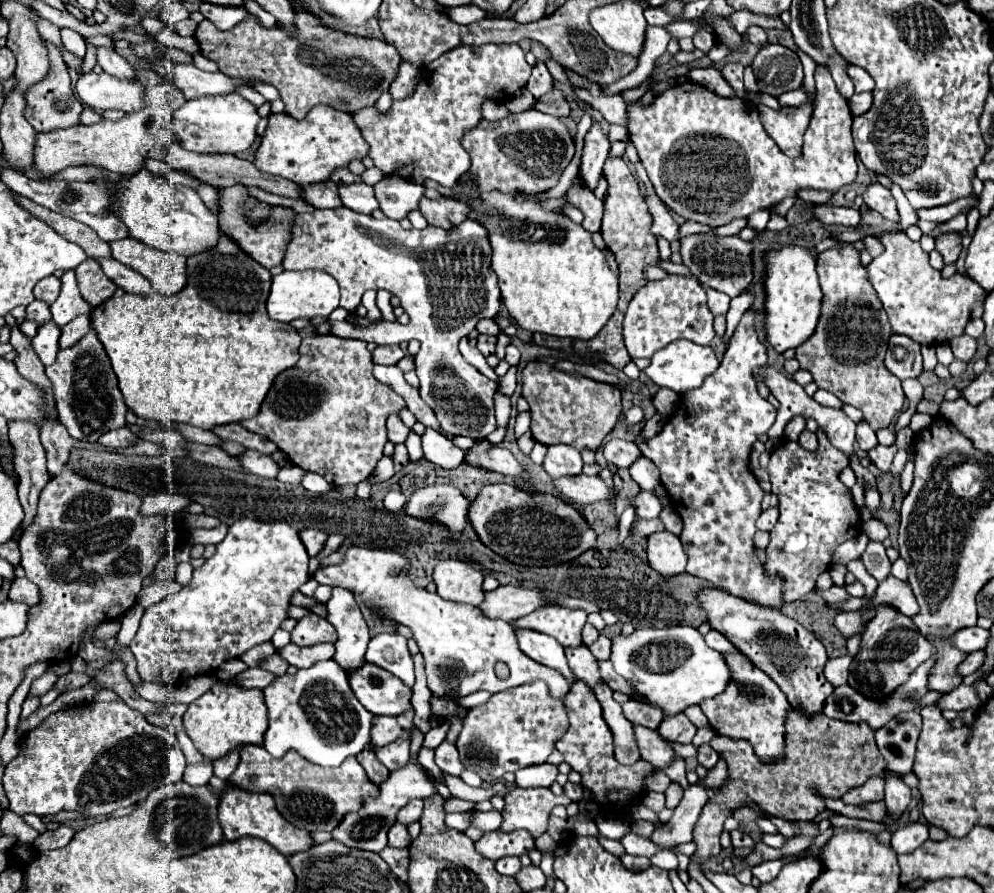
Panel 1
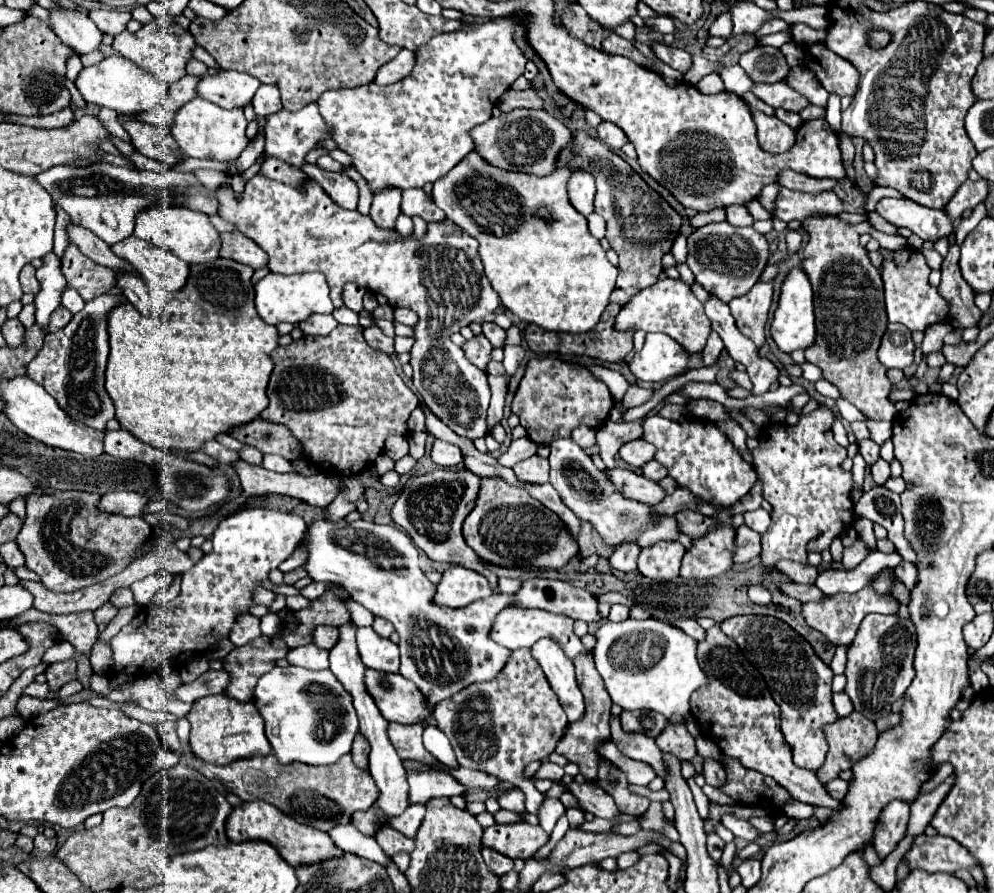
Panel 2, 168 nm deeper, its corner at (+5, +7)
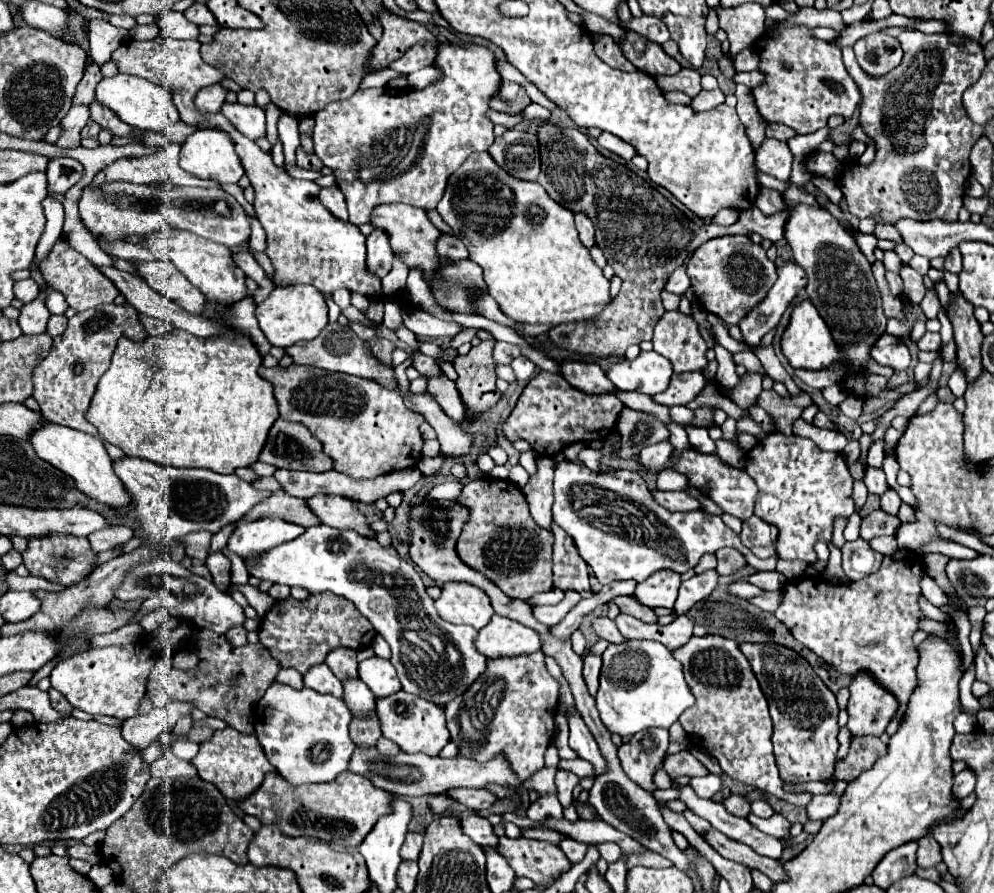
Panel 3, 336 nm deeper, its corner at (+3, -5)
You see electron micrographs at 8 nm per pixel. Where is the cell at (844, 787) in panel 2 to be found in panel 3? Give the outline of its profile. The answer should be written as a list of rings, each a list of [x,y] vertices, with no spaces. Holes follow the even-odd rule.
[[[819,794],[807,804],[807,818],[809,820],[827,820],[839,810],[839,798],[833,794]]]

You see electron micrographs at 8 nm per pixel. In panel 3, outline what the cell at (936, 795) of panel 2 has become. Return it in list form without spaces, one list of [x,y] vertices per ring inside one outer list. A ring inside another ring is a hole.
[[[965,768],[963,772],[955,774],[955,784],[953,784],[953,790],[955,790],[955,796],[959,800],[963,800],[965,796],[969,796],[975,788],[975,782],[977,782],[977,776],[971,768]]]

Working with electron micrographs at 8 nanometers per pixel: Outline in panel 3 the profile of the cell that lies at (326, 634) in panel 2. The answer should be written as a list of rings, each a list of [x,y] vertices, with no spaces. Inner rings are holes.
[[[339,648],[339,650],[333,650],[325,664],[333,670],[333,674],[337,674],[337,678],[341,682],[345,680],[351,680],[351,678],[359,678],[357,674],[357,652],[355,650],[347,650],[347,648]]]

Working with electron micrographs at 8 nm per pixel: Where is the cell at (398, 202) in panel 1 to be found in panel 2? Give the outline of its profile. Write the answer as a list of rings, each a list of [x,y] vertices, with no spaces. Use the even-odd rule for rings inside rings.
[[[387,186],[383,190],[375,192],[373,206],[371,206],[371,218],[377,222],[377,226],[393,228],[397,216],[401,214],[401,188]]]

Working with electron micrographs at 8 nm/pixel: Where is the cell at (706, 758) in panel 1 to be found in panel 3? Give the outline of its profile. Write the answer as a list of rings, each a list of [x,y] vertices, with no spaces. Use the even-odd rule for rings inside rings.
[[[729,796],[729,798],[723,802],[723,806],[725,806],[731,814],[735,814],[735,816],[739,816],[739,818],[747,818],[747,816],[751,814],[751,804],[749,804],[745,798],[739,798],[739,796]]]

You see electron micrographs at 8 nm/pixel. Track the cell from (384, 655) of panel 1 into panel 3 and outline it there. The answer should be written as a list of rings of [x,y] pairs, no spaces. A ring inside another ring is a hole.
[[[369,658],[359,664],[359,678],[367,684],[375,698],[385,698],[401,690],[401,682],[395,674],[395,668],[385,658]]]

